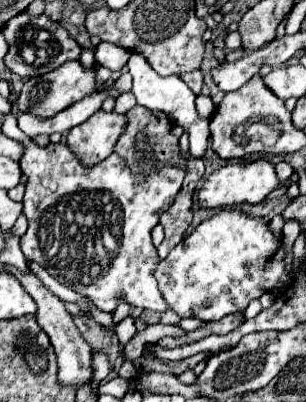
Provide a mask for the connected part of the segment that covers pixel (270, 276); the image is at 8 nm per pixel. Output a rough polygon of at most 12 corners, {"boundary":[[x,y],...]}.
{"boundary":[[223,209],[159,263],[173,313],[217,321],[271,291],[283,241]]}

